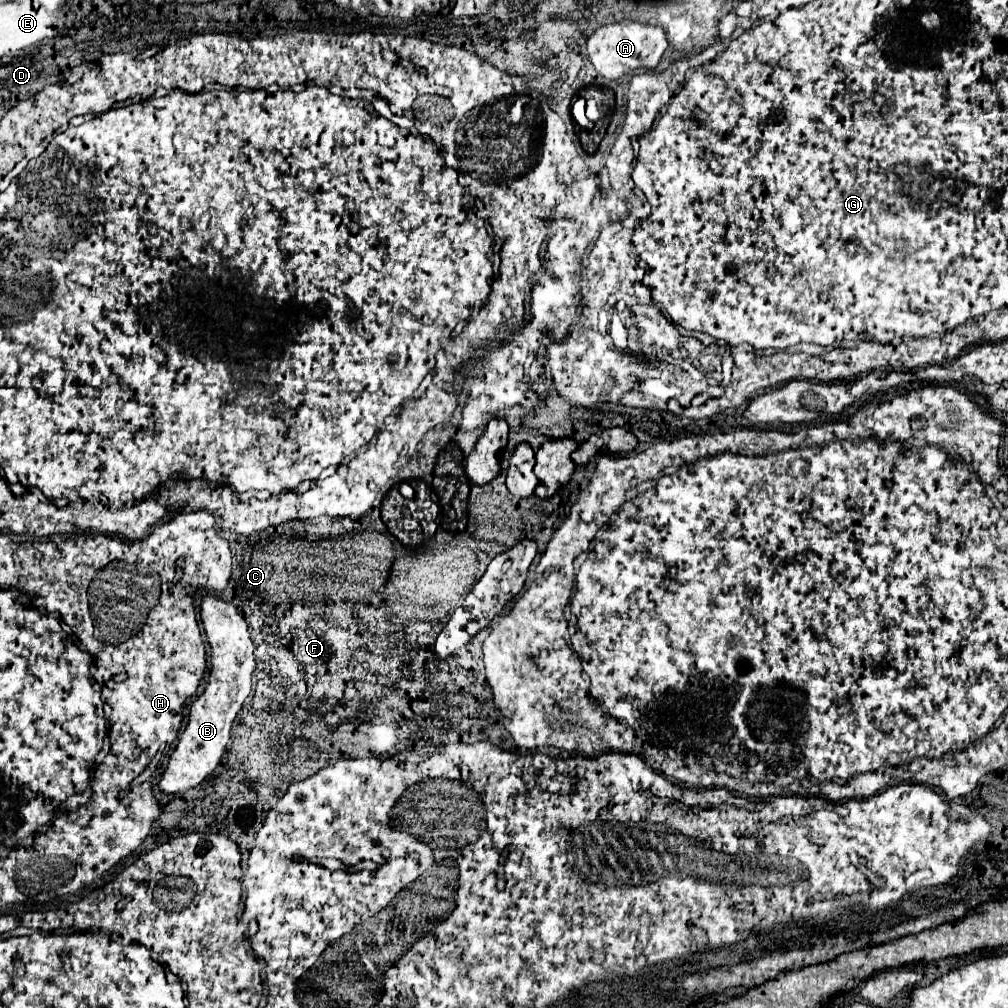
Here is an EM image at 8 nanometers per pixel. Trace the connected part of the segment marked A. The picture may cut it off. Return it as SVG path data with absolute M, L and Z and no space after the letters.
M629 20L601 26L587 38L589 60L605 80L619 80L627 72L653 70L657 68L665 50L667 50L667 38L661 26L649 26Z

